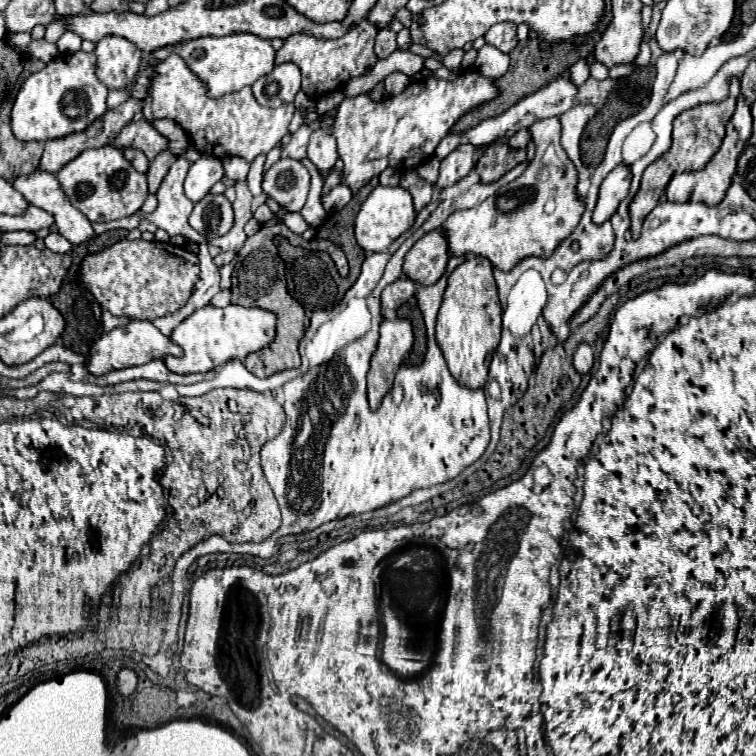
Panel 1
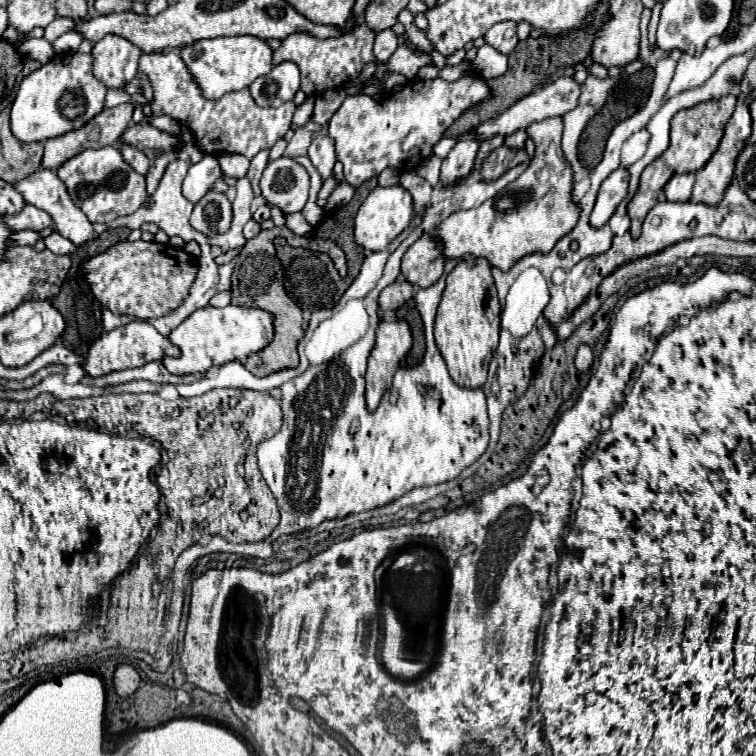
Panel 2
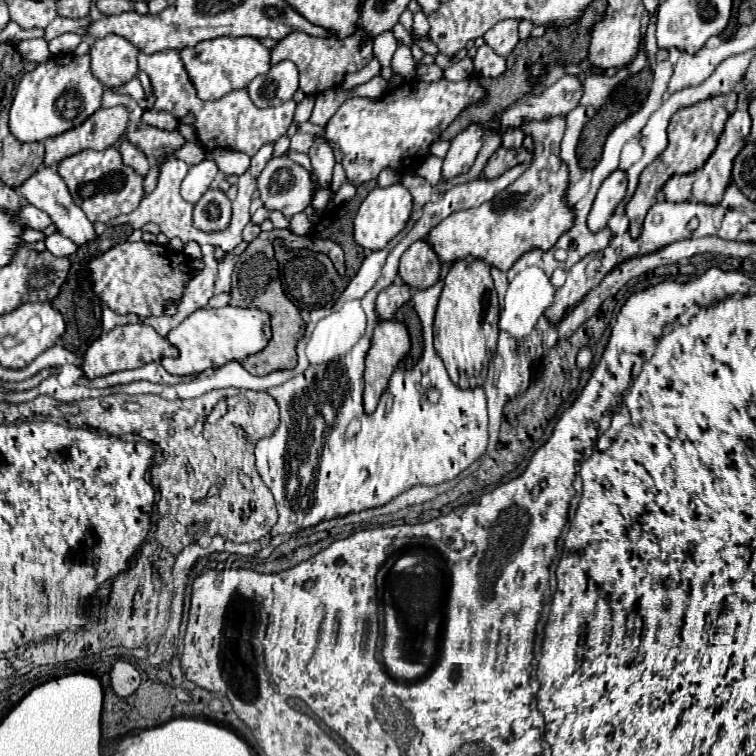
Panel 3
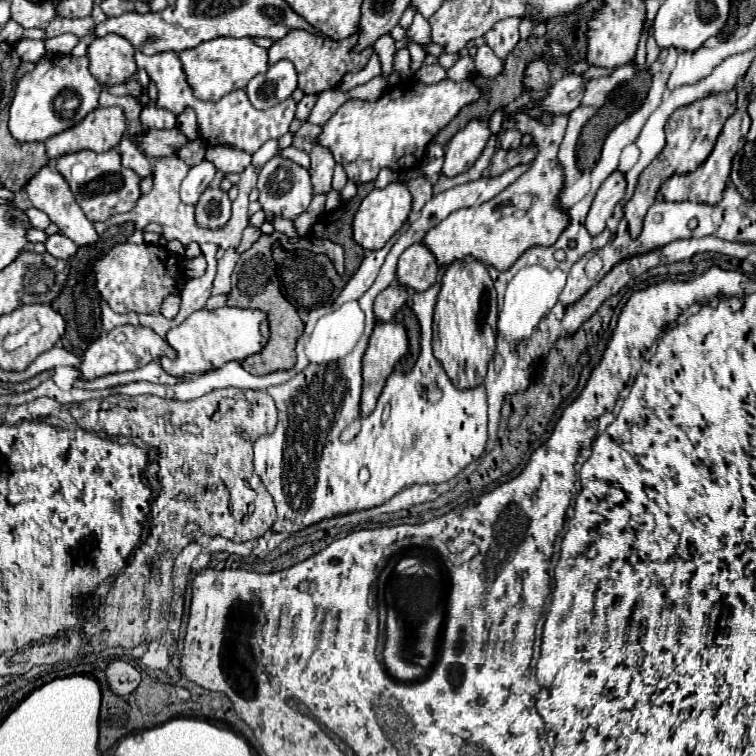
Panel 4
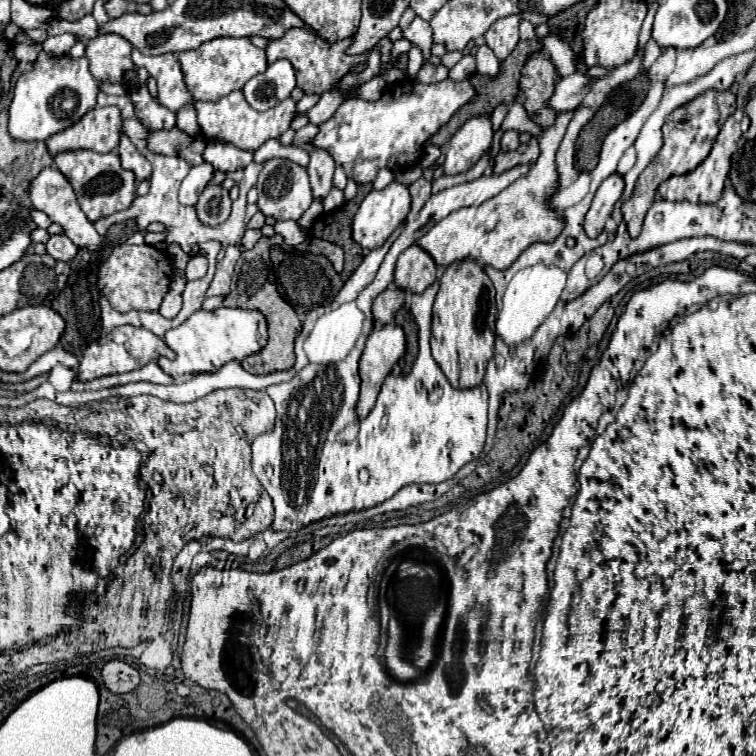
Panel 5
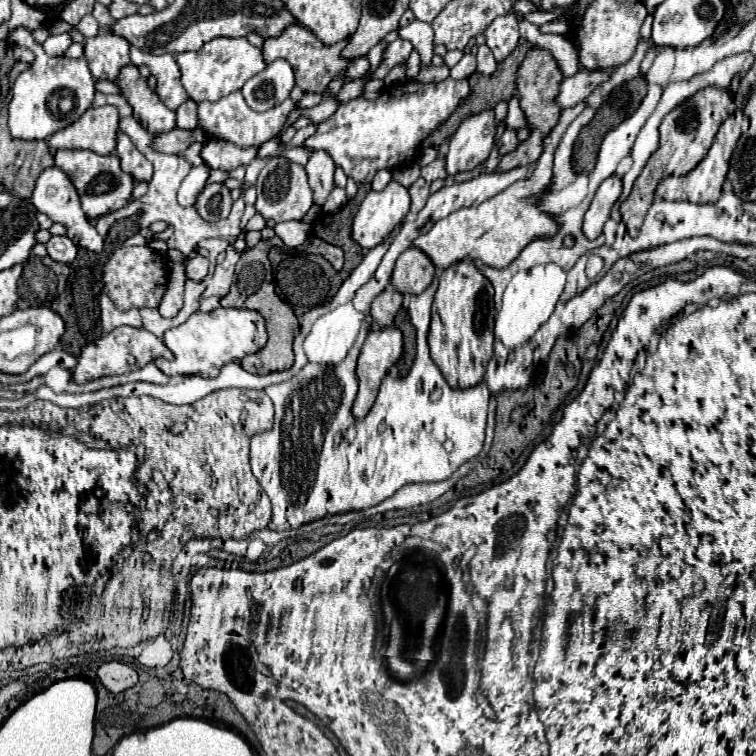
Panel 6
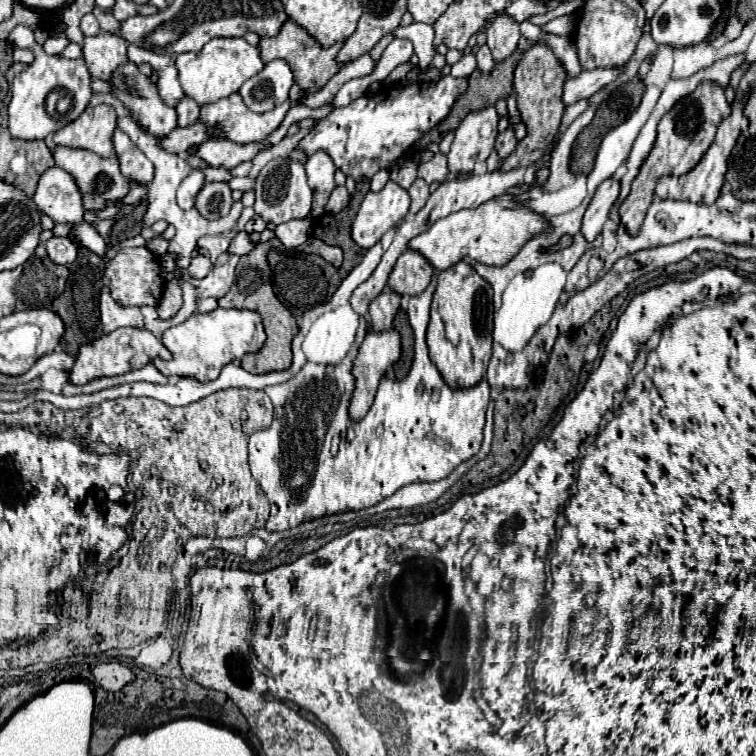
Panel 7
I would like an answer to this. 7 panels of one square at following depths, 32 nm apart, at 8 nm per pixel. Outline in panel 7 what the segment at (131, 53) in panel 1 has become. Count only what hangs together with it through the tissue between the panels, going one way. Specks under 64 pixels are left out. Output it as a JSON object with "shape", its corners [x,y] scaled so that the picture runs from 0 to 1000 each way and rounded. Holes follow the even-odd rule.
{"shape":[[[132,42],[130,48],[111,50],[108,69],[122,103],[143,106],[143,101],[159,85],[167,85],[169,82],[167,61],[169,58],[161,48],[153,48],[146,42]]]}

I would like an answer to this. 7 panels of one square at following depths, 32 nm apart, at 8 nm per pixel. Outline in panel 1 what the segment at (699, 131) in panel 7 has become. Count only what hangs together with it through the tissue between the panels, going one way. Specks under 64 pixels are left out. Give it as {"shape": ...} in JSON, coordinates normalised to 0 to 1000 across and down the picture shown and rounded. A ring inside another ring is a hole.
{"shape":[[[963,127],[955,135],[939,135],[939,138],[926,138],[918,140],[913,146],[905,146],[902,151],[894,153],[892,159],[892,172],[889,172],[889,193],[881,204],[876,204],[870,212],[865,212],[849,230],[849,241],[847,241],[847,251],[839,259],[836,270],[833,270],[833,288],[836,288],[836,315],[847,312],[847,302],[852,288],[857,286],[857,280],[870,270],[873,257],[878,254],[884,238],[889,235],[889,230],[897,228],[913,228],[913,225],[929,225],[939,209],[950,201],[952,188],[958,183],[958,169],[963,164],[963,159],[968,156],[974,143],[974,130]]]}

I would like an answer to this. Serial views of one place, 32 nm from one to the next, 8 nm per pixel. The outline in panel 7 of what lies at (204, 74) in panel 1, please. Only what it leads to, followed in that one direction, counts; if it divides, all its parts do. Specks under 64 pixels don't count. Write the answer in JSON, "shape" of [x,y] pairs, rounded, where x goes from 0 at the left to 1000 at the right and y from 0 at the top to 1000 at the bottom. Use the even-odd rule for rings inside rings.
{"shape":[[[280,50],[265,69],[243,69],[233,74],[235,106],[246,127],[257,130],[265,140],[283,138],[310,122],[336,98],[349,90],[344,69],[339,61],[331,61],[323,50]]]}

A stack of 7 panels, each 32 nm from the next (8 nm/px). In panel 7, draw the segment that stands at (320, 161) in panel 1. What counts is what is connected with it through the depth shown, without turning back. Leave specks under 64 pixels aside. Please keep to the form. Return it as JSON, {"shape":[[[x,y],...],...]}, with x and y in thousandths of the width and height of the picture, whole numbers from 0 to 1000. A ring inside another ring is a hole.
{"shape":[[[418,201],[413,204],[405,217],[405,230],[407,230],[407,243],[415,254],[415,267],[413,267],[413,288],[421,288],[429,283],[431,267],[439,257],[439,251],[444,249],[442,243],[442,228],[444,220],[439,217],[439,209],[431,201]]]}

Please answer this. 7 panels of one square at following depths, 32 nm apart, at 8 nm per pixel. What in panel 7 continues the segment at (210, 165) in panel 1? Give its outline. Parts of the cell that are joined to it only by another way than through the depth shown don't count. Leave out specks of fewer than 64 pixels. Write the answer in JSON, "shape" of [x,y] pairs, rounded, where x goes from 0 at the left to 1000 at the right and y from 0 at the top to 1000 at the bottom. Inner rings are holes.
{"shape":[[[254,225],[251,233],[246,233],[235,249],[235,272],[241,278],[251,278],[257,272],[259,257],[270,243],[270,230],[265,225]]]}

